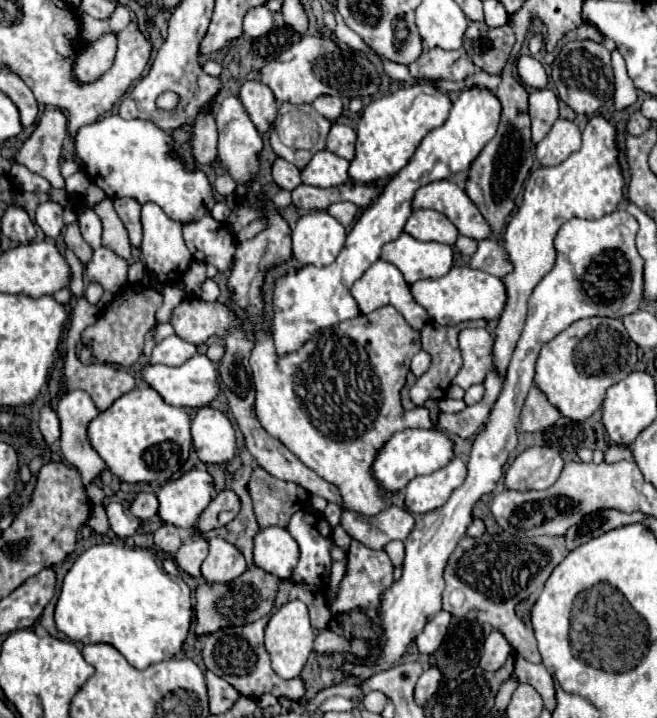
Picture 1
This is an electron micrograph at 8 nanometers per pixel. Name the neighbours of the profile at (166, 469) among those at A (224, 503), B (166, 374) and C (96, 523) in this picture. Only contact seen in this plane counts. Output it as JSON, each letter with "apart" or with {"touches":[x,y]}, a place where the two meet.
{"A":"apart","B":{"touches":[163,398]},"C":"apart"}

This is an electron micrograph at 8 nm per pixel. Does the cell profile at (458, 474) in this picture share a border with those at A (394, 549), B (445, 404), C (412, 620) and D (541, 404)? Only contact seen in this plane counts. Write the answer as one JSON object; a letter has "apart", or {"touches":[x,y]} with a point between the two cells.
{"A":"apart","B":"apart","C":{"touches":[449,495]},"D":"apart"}

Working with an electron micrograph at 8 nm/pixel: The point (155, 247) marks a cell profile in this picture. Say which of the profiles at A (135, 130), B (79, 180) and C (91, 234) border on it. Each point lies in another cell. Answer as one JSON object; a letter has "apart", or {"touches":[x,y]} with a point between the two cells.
{"A":{"touches":[163,211]},"B":"apart","C":"apart"}

